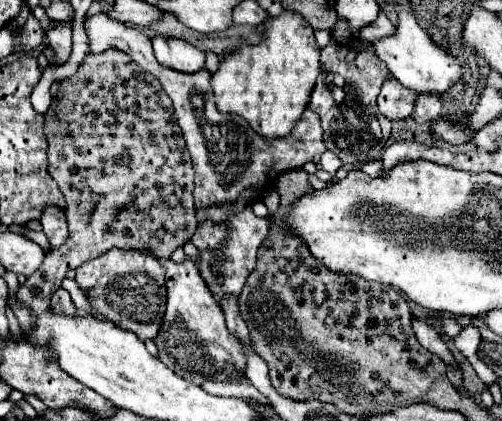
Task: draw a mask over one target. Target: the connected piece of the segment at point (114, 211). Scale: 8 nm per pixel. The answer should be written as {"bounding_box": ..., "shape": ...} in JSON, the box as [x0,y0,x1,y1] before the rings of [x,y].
{"bounding_box":[17,50,197,314],"shape":[[[105,50],[101,54],[89,54],[71,78],[59,82],[59,94],[45,114],[45,134],[49,142],[49,174],[67,202],[69,238],[61,248],[47,252],[43,264],[19,288],[17,298],[23,306],[31,306],[35,314],[41,314],[49,308],[51,294],[61,288],[69,270],[77,270],[77,266],[111,248],[151,250],[157,258],[169,258],[175,248],[191,240],[197,230],[191,194],[195,170],[183,132],[175,122],[172,101],[157,78],[139,70],[125,52]]]}

